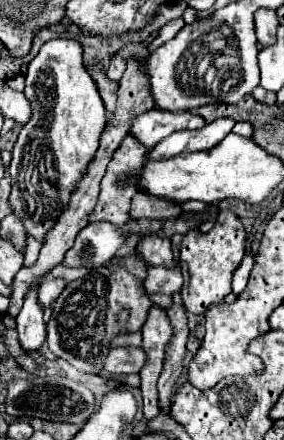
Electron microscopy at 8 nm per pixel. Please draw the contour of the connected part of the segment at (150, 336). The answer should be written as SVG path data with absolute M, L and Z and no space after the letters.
M151 305L141 333L143 333L141 347L147 355L147 361L139 373L141 375L141 393L143 393L143 413L145 413L145 419L153 419L159 413L157 379L163 371L165 349L173 337L173 325L169 321L167 311L161 305Z

